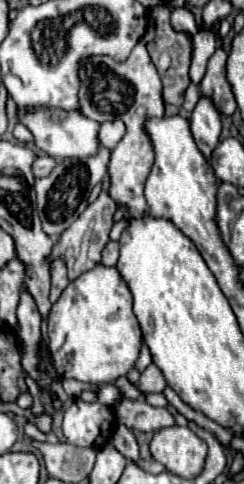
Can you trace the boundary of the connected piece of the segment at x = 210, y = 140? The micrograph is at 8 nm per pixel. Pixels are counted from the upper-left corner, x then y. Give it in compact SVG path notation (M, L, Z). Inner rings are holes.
M200 98L196 108L192 110L190 118L192 136L198 146L198 150L204 154L206 162L212 160L212 152L216 150L220 142L220 114L214 108L214 104L208 98Z

